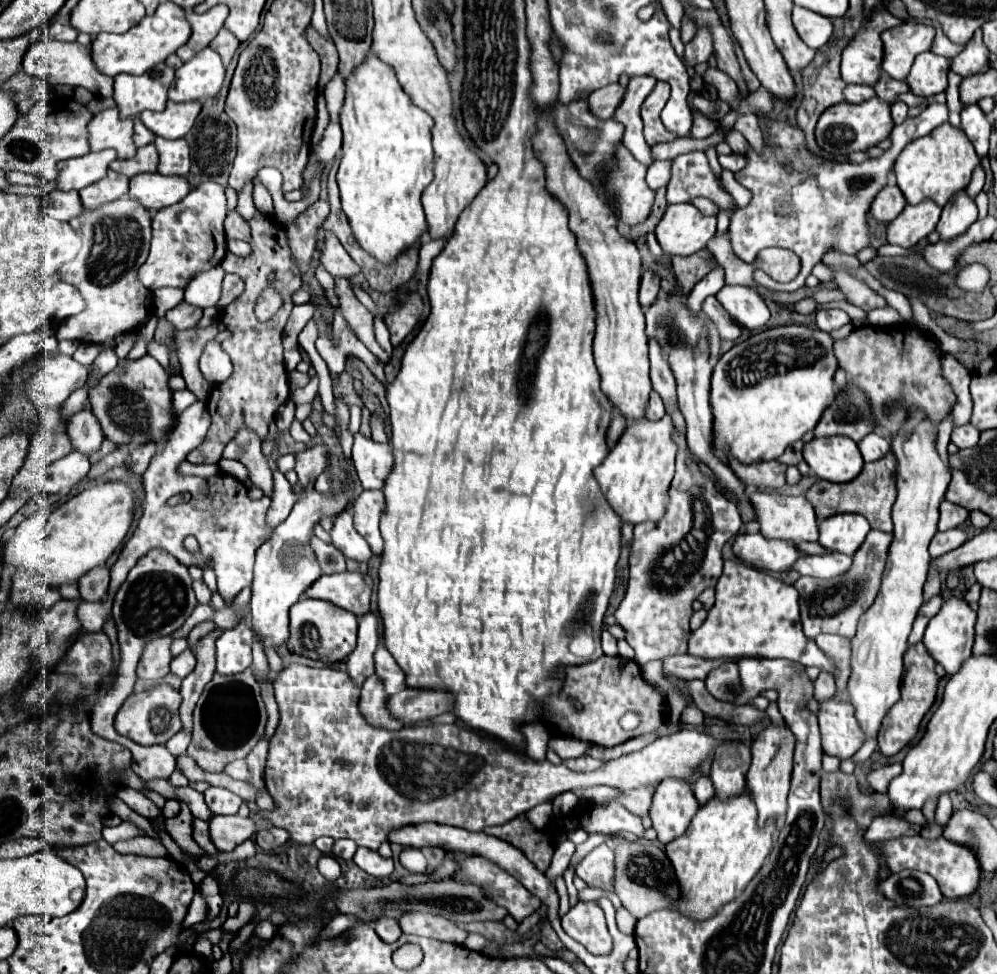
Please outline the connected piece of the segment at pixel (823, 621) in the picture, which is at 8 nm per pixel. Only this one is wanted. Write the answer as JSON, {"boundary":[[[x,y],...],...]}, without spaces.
{"boundary":[[[871,530],[861,544],[861,548],[853,556],[853,564],[849,572],[837,578],[821,580],[811,576],[801,576],[793,586],[799,592],[799,606],[801,606],[801,620],[807,638],[815,638],[821,632],[839,634],[845,638],[853,638],[859,616],[873,604],[873,598],[879,592],[881,576],[887,562],[887,552],[893,542],[893,534],[885,534],[879,530]]]}

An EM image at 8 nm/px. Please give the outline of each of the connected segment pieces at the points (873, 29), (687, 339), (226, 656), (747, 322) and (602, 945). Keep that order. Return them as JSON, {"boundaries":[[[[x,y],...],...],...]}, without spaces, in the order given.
{"boundaries":[[[[883,6],[875,10],[869,22],[859,30],[851,44],[843,50],[841,78],[847,84],[875,86],[881,76],[883,64],[883,42],[879,34],[883,30],[899,26],[903,20],[889,14]]],[[[673,294],[673,298],[657,298],[657,302],[653,304],[653,306],[649,306],[649,310],[645,310],[645,318],[647,318],[647,336],[649,338],[657,338],[659,342],[661,342],[661,348],[667,352],[667,362],[673,366],[673,376],[677,378],[677,398],[679,398],[679,402],[681,402],[681,414],[683,414],[683,418],[685,418],[685,422],[687,422],[687,446],[689,446],[689,450],[703,462],[703,464],[707,464],[709,468],[711,468],[711,472],[713,472],[713,478],[717,480],[717,484],[721,486],[721,490],[729,496],[729,500],[733,500],[735,504],[737,504],[737,508],[739,508],[739,512],[741,512],[741,518],[743,518],[743,522],[747,524],[747,522],[753,522],[753,520],[757,520],[755,518],[755,508],[753,508],[753,504],[751,504],[751,500],[745,496],[745,486],[739,482],[739,478],[733,474],[733,470],[723,462],[723,460],[719,460],[717,456],[715,456],[715,446],[713,446],[713,412],[711,412],[711,404],[709,404],[709,382],[711,382],[711,366],[709,366],[709,362],[707,362],[707,358],[709,358],[709,346],[707,346],[707,338],[705,338],[705,328],[703,328],[703,324],[701,324],[701,320],[699,320],[699,316],[695,316],[695,314],[691,314],[683,304],[679,304],[677,300],[675,300],[675,294]]],[[[243,618],[235,628],[225,630],[217,638],[217,672],[237,674],[251,666],[251,646],[253,632],[249,630],[247,618]]],[[[725,284],[715,296],[741,328],[761,330],[769,322],[769,308],[753,288]]],[[[581,902],[573,906],[563,918],[563,930],[581,942],[593,954],[607,954],[613,946],[611,936],[607,932],[605,914],[597,906],[597,902]]]]}

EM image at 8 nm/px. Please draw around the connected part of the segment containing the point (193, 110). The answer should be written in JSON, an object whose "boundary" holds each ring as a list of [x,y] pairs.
{"boundary":[[[169,100],[163,112],[145,110],[141,114],[141,120],[155,136],[175,140],[175,138],[183,138],[191,130],[199,112],[201,112],[201,102],[197,100],[191,102]]]}

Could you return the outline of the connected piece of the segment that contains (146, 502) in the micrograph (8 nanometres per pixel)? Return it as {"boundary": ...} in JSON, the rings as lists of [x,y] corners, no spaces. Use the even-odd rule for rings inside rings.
{"boundary":[[[195,402],[187,410],[179,414],[179,420],[161,450],[157,450],[147,472],[143,474],[143,500],[141,508],[143,514],[133,536],[125,542],[117,562],[111,566],[111,584],[109,596],[99,604],[81,602],[77,608],[77,618],[81,622],[81,632],[99,632],[105,620],[111,616],[111,602],[113,594],[127,578],[127,572],[135,566],[135,562],[149,552],[151,548],[163,548],[171,552],[181,564],[185,566],[211,566],[217,576],[217,586],[223,598],[235,598],[243,588],[251,586],[253,580],[253,556],[255,550],[269,538],[271,528],[267,526],[267,510],[271,500],[263,496],[261,500],[251,500],[247,496],[247,488],[235,476],[227,472],[219,472],[209,478],[195,478],[187,476],[181,478],[177,474],[179,462],[186,459],[189,452],[197,448],[206,437],[211,424],[207,405]],[[189,492],[193,498],[189,504],[169,508],[167,500],[175,494]],[[195,536],[199,540],[199,554],[189,554],[183,548],[183,538]]]}

